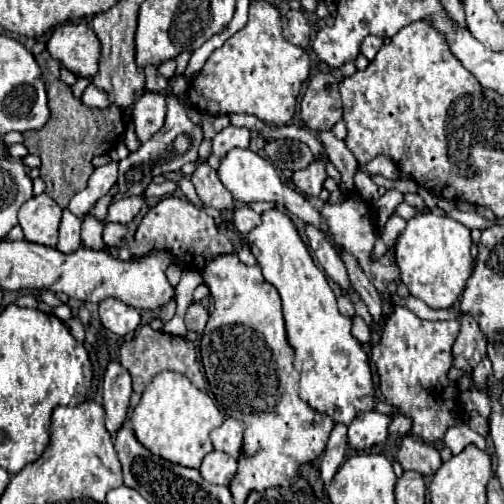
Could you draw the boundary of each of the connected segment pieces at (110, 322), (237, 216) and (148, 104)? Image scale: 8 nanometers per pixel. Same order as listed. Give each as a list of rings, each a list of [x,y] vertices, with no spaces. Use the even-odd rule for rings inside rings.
[[[108,298],[100,302],[98,314],[100,314],[102,324],[118,336],[126,336],[128,332],[134,332],[140,326],[138,310],[132,306],[126,306],[124,302],[116,298]]]
[[[240,206],[234,210],[234,224],[242,234],[248,234],[252,228],[256,228],[256,224],[260,224],[260,214],[250,206]]]
[[[146,92],[136,104],[132,112],[136,124],[136,136],[144,144],[148,142],[162,126],[166,118],[166,100],[162,94]]]

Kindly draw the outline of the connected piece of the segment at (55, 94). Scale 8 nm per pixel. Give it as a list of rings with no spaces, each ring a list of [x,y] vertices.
[[[46,50],[40,56],[36,56],[36,62],[42,70],[44,86],[48,92],[50,120],[44,128],[40,128],[36,132],[26,132],[24,144],[30,154],[40,156],[40,160],[42,160],[40,178],[52,188],[50,196],[56,200],[56,204],[66,208],[68,202],[86,188],[86,182],[94,170],[92,158],[100,156],[116,146],[120,134],[124,132],[124,120],[122,120],[122,114],[118,110],[114,110],[112,106],[104,108],[104,110],[90,108],[92,116],[88,116],[88,106],[84,106],[80,98],[74,98],[68,84],[58,80],[60,64]]]

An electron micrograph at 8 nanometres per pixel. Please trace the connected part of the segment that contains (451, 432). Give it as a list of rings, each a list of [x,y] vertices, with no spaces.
[[[458,422],[452,428],[448,428],[448,432],[444,434],[444,444],[452,450],[452,454],[462,452],[468,444],[476,444],[478,448],[484,448],[484,436],[478,434],[476,430],[472,430],[466,422]]]

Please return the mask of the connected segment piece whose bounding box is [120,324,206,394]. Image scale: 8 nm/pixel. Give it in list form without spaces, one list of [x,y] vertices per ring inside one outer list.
[[[142,324],[136,330],[136,336],[130,342],[122,344],[122,348],[120,348],[120,364],[130,372],[132,388],[138,394],[142,394],[144,388],[152,382],[152,378],[156,374],[164,372],[164,370],[184,374],[184,376],[188,376],[188,380],[196,388],[206,390],[206,378],[204,378],[204,372],[200,370],[200,362],[198,362],[198,356],[196,356],[194,342],[190,342],[190,340],[186,340],[182,336],[172,336],[172,334],[166,334],[166,332],[160,332],[160,330],[152,330],[150,324]]]

